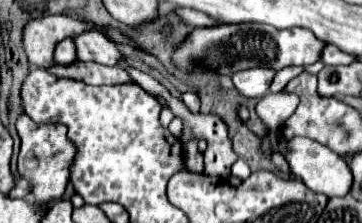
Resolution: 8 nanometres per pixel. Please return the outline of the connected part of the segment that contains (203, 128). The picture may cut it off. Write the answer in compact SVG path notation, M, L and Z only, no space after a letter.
M174 100L174 104L168 106L176 116L184 120L184 142L190 138L206 138L208 148L204 152L206 162L206 174L208 176L226 176L230 174L232 164L238 160L238 156L232 150L232 144L228 140L226 124L214 116L214 114L190 114L188 108Z

